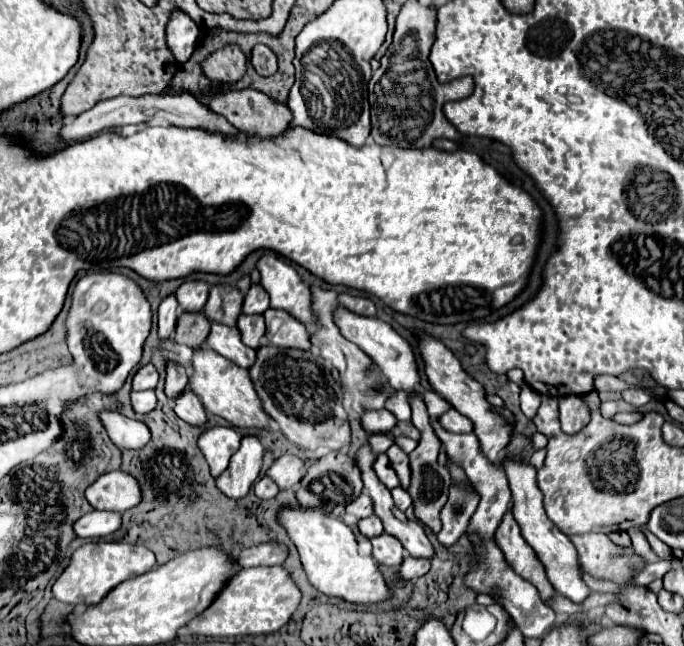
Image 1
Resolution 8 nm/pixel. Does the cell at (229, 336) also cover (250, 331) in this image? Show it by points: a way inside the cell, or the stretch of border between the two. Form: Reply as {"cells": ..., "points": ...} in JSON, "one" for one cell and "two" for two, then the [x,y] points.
{"cells":"two","points":[[236,326],[236,328],[241,332],[243,343],[246,346],[252,347],[256,350]]}

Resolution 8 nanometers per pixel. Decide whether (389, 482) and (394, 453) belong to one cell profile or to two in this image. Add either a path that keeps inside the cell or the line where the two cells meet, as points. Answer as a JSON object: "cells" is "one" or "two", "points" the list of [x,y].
{"cells":"two","points":[[386,453],[387,457],[389,458],[391,467],[393,467],[395,473],[397,474],[397,477],[400,479],[400,486]]}

